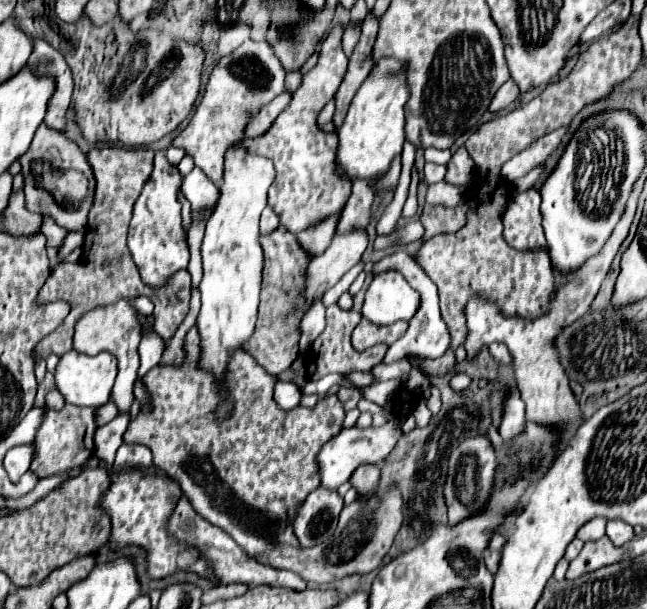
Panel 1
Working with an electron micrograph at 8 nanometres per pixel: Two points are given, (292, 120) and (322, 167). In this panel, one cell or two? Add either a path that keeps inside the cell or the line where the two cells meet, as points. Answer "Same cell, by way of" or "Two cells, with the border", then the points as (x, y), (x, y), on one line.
Same cell, by way of (294, 141), (318, 161)

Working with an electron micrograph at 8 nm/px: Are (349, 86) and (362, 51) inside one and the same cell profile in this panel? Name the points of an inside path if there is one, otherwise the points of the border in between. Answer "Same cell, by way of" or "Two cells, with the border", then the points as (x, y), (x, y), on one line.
Same cell, by way of (354, 69)

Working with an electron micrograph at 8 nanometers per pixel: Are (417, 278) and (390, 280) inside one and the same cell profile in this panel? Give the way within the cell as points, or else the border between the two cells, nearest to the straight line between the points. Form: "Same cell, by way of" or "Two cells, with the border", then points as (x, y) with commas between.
Two cells, with the border (374, 274), (381, 273), (383, 270), (397, 269), (408, 280), (408, 283), (419, 293), (418, 310), (416, 311), (416, 314), (409, 320), (409, 322)

